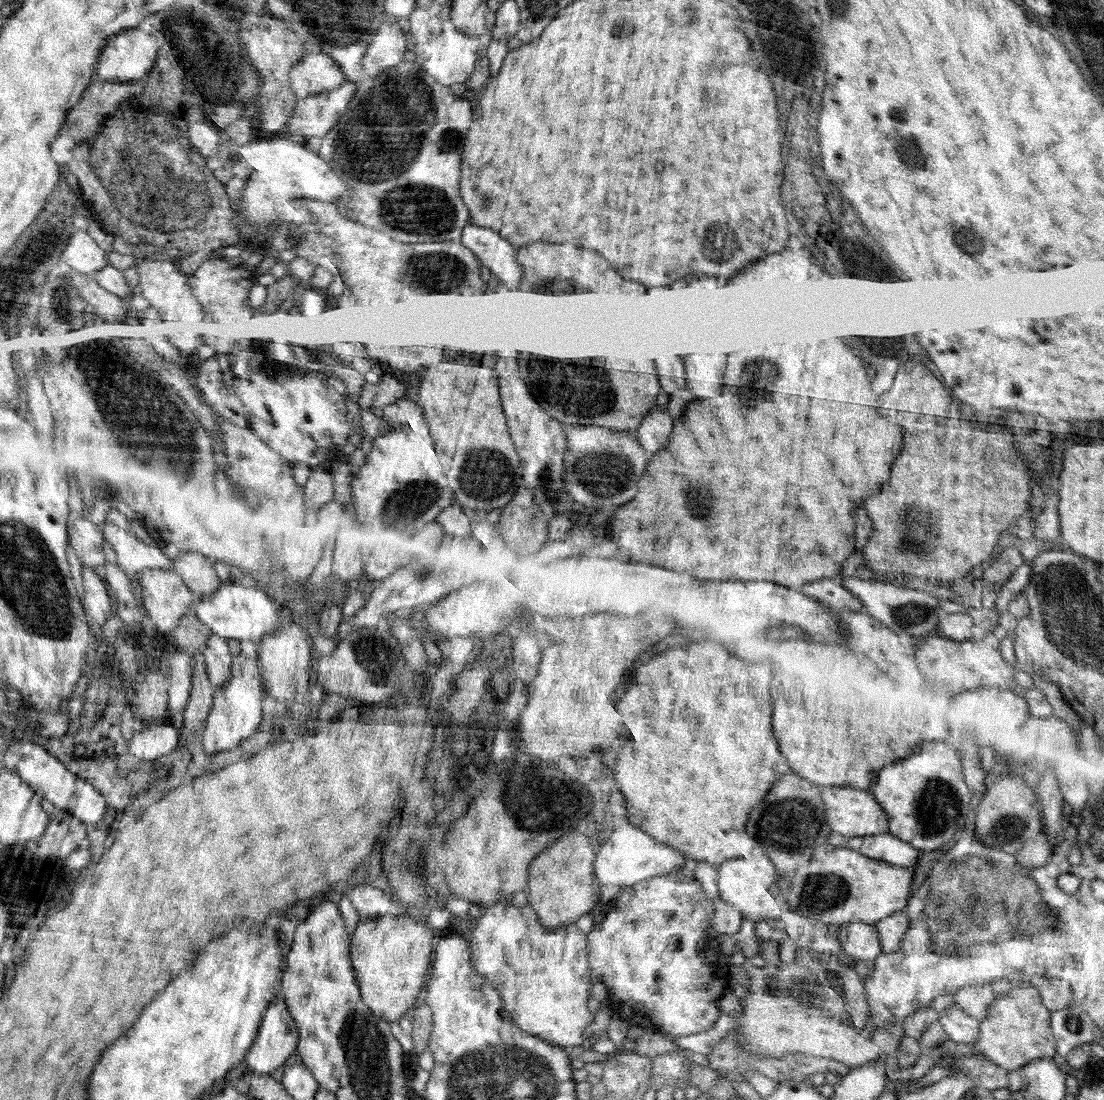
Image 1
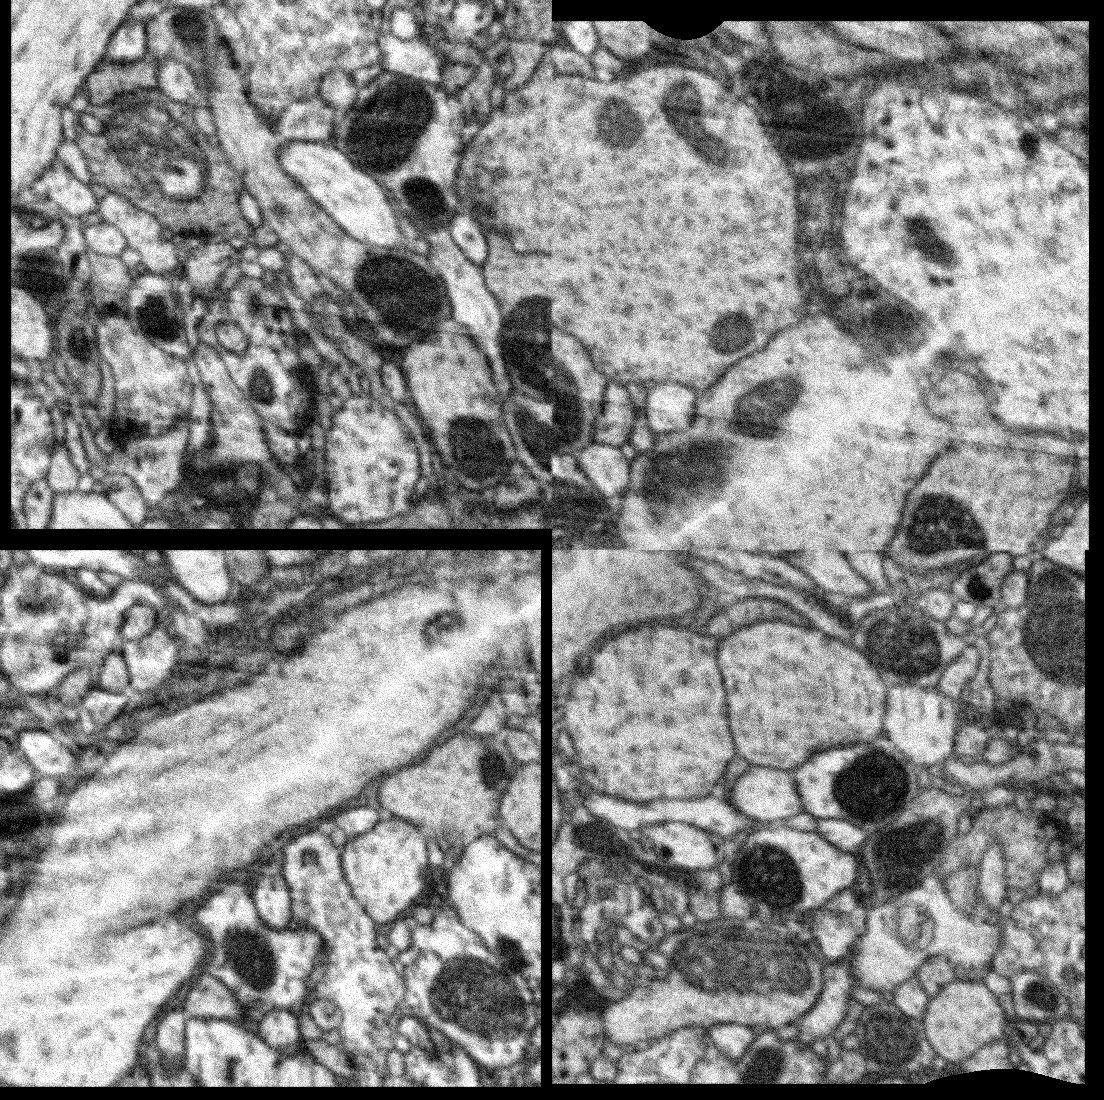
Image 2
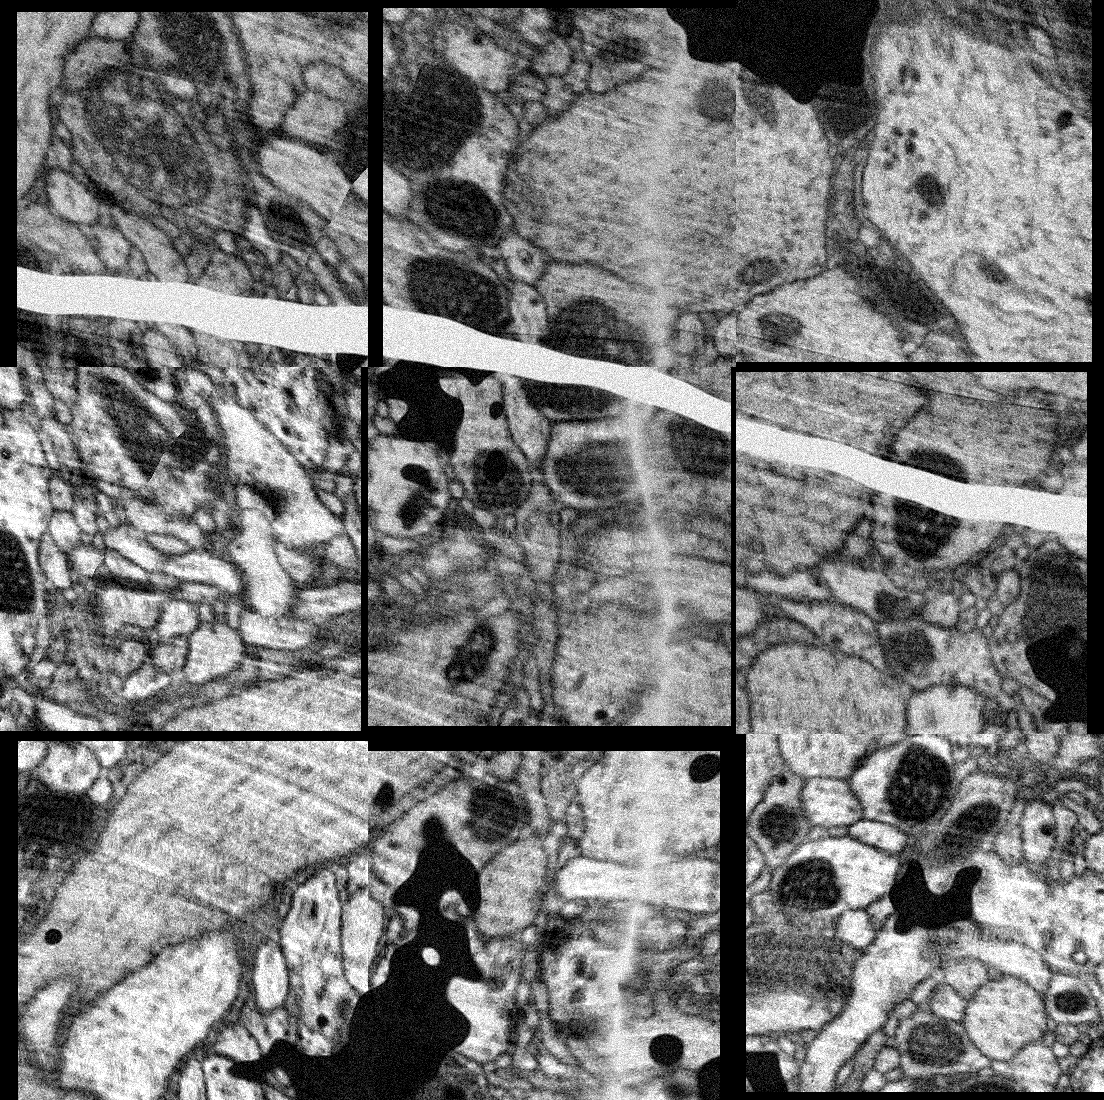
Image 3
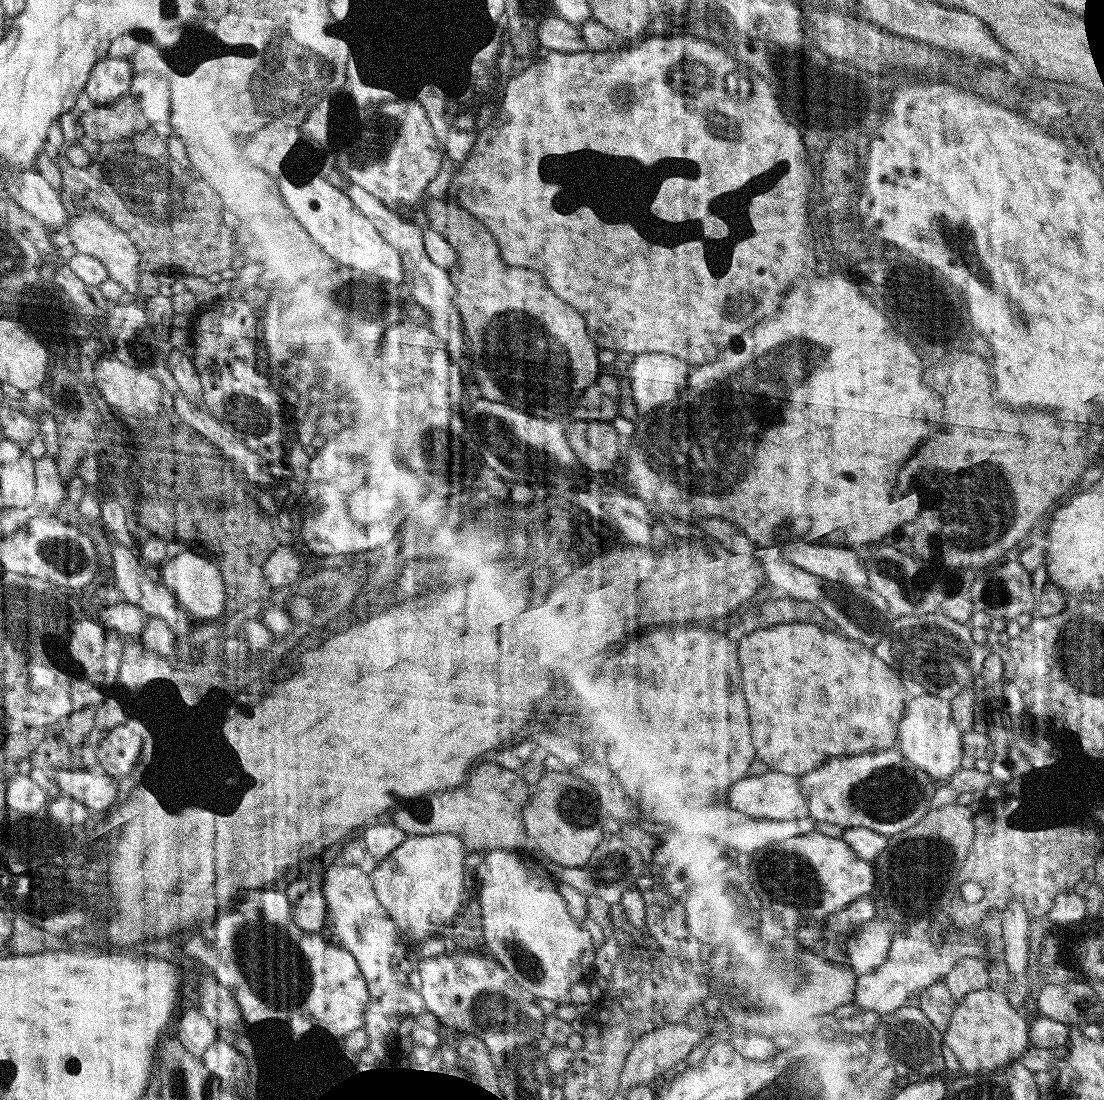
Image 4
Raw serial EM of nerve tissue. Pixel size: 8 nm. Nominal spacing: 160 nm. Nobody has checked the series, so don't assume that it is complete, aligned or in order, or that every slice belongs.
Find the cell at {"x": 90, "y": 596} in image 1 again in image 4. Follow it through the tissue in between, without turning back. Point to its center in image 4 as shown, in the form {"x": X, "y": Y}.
{"x": 5, "y": 522}

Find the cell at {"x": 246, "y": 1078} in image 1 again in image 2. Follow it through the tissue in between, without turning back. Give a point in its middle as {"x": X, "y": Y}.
{"x": 209, "y": 998}

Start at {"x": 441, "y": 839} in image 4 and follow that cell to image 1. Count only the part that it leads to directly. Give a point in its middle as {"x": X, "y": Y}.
{"x": 390, "y": 959}

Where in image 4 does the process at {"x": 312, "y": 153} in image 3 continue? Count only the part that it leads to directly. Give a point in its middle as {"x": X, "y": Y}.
{"x": 332, "y": 218}

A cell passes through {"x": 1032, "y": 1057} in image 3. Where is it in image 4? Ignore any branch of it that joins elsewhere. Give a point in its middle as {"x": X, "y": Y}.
{"x": 1025, "y": 1096}

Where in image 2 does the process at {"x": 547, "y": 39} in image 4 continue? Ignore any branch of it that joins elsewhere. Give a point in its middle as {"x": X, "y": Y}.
{"x": 567, "y": 62}

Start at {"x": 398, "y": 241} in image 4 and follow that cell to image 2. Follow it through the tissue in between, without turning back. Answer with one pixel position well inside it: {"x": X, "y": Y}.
{"x": 472, "y": 304}

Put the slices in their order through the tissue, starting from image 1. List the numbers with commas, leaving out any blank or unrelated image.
1, 3, 2, 4

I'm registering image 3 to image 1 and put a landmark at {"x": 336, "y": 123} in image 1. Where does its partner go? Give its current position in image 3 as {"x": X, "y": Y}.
{"x": 332, "y": 120}

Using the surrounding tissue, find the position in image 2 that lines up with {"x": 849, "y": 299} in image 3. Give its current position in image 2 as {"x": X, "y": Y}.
{"x": 828, "y": 363}

